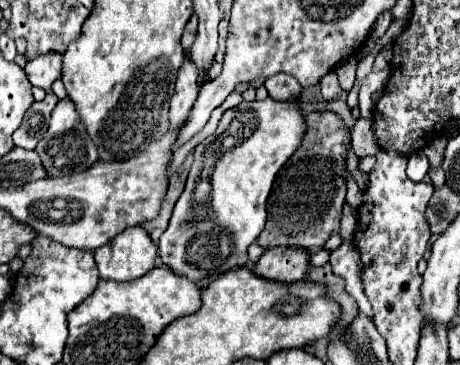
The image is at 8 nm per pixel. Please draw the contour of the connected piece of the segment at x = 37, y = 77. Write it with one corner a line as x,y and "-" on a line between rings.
49,52
45,56
37,56
25,66
25,74
33,86
49,90
51,84
61,78
61,54

